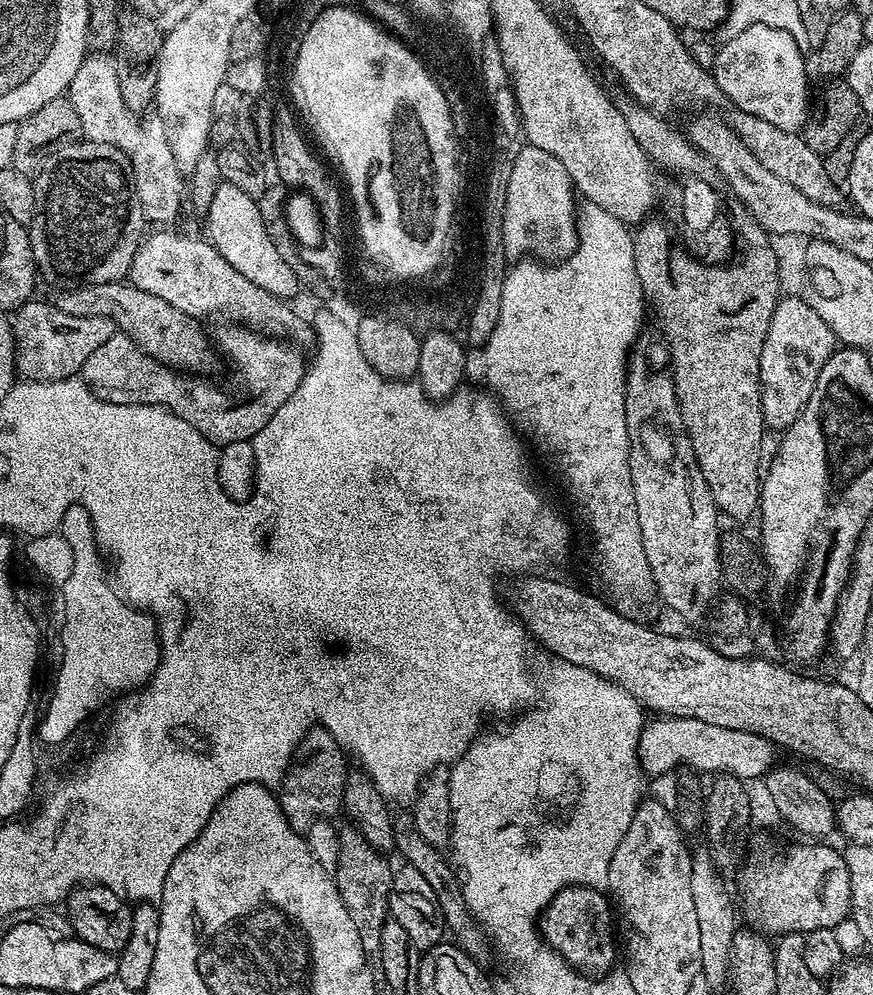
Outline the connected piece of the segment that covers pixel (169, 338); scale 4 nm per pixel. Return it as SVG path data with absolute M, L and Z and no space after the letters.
M115 280L114 282L102 282L101 284L81 284L79 286L68 286L63 290L57 291L60 292L54 297L54 303L58 310L62 310L66 314L74 314L74 318L86 318L87 316L108 316L116 324L119 331L124 332L127 336L134 341L134 343L139 346L146 354L150 354L158 362L167 364L169 368L175 368L184 374L212 374L216 368L216 356L218 360L218 352L215 347L212 348L208 345L208 340L204 337L204 332L199 328L197 321L193 317L187 316L182 310L178 310L174 306L170 306L170 302L162 302L162 298L154 298L154 294L146 294L146 290L138 290L138 286L134 286L131 282L121 282Z

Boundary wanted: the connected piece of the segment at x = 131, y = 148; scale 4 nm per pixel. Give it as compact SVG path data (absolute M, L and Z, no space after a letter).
M89 54L85 56L84 61L82 62L82 66L78 70L78 74L74 74L74 82L70 82L70 86L68 87L68 91L66 93L66 99L68 99L72 103L72 108L76 112L79 131L84 131L85 133L83 135L87 137L87 139L93 140L94 142L102 142L103 144L109 144L110 146L114 146L118 150L122 150L122 154L126 154L126 158L130 162L132 171L136 174L136 193L138 194L138 198L142 202L142 210L144 211L145 221L152 223L153 220L153 222L156 223L156 226L171 225L168 223L170 223L171 220L179 214L180 207L185 207L186 204L185 173L179 168L178 165L176 165L176 159L174 158L174 154L170 150L170 142L167 138L164 137L163 127L157 126L155 123L153 123L154 125L143 124L143 122L140 121L141 117L137 115L137 113L131 112L130 109L126 106L126 102L122 98L122 90L120 89L120 83L118 82L118 74L116 73L115 59L113 59L113 57L108 54Z

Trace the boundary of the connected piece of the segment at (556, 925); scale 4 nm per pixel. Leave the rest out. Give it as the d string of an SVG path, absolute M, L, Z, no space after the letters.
M572 884L560 889L541 912L538 931L544 943L576 971L596 978L613 971L616 956L618 960L618 940L612 937L612 924L614 928L614 908L609 897L599 888Z

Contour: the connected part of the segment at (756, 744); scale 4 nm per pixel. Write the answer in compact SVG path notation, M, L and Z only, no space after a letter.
M666 716L663 718L652 718L645 723L642 734L640 735L640 767L645 773L652 776L660 776L663 772L671 773L680 765L688 765L697 770L700 774L732 773L742 781L759 781L768 775L768 771L777 763L777 745L772 741L759 736L750 734L746 730L726 730L722 726L710 726L701 720L691 720L685 716Z

